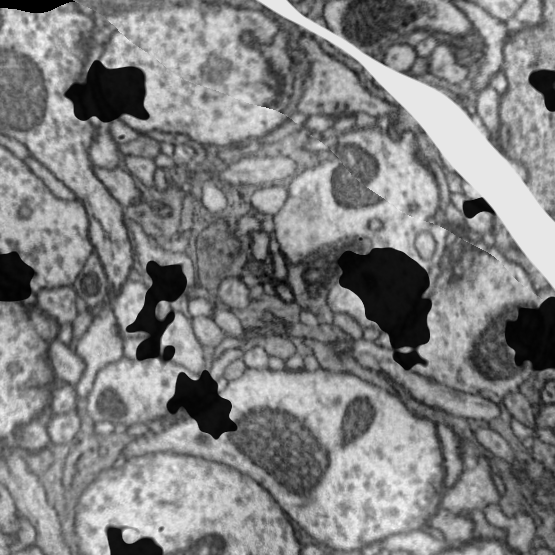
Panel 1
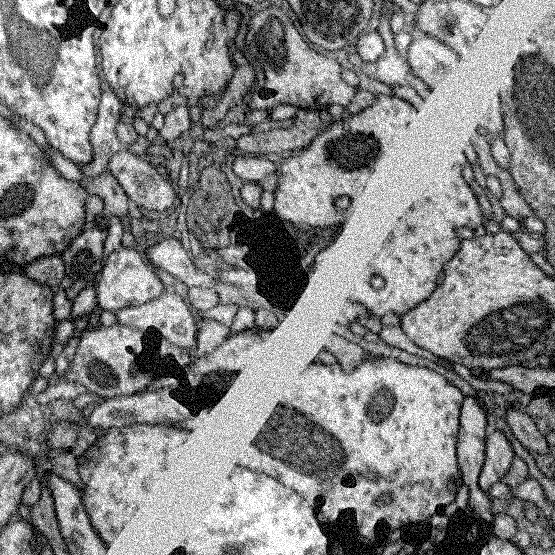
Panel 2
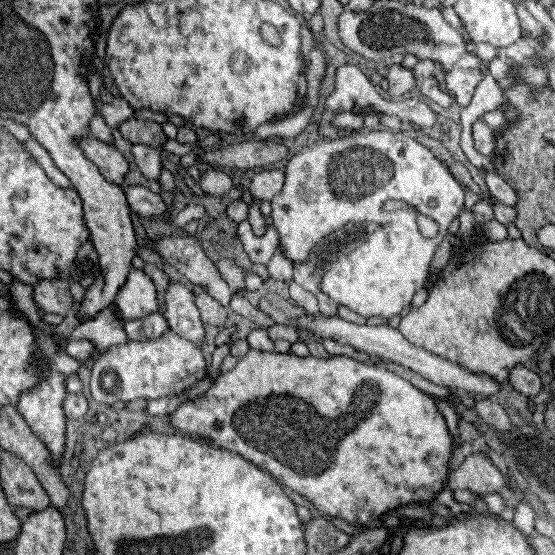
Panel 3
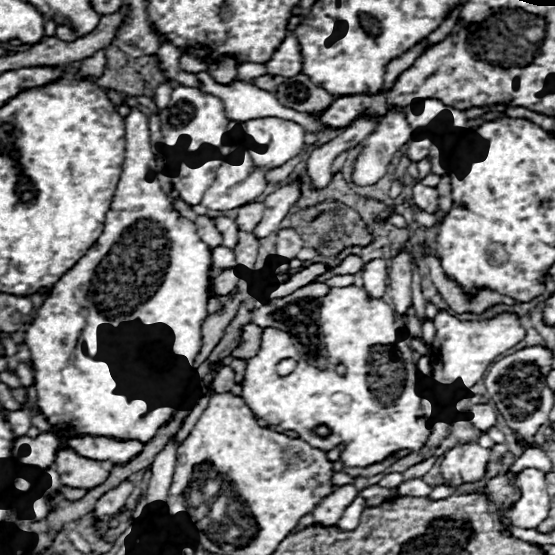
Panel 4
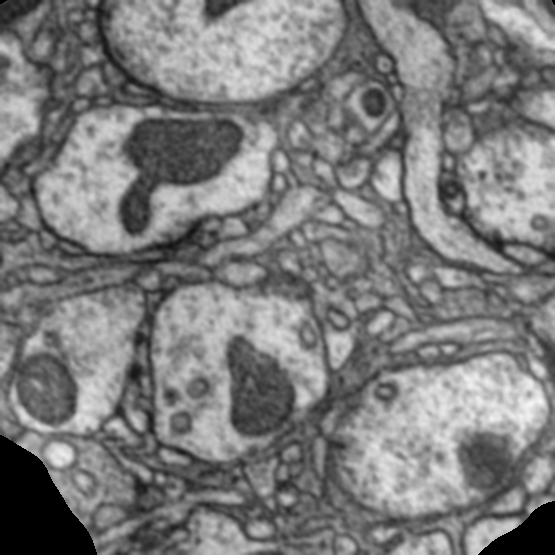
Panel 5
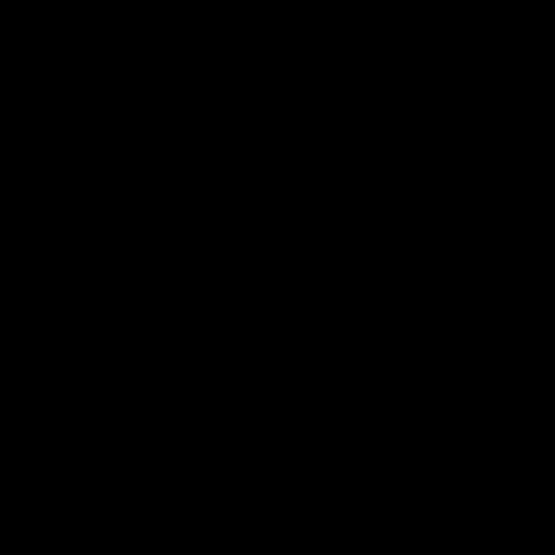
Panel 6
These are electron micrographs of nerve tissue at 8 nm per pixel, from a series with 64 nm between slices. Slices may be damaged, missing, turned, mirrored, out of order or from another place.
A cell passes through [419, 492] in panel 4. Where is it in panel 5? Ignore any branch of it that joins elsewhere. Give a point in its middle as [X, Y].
[176, 485]

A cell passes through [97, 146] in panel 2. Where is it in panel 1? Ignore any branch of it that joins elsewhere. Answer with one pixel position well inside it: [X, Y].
[104, 153]

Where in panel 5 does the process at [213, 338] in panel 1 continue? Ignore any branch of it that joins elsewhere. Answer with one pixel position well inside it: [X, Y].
[332, 215]

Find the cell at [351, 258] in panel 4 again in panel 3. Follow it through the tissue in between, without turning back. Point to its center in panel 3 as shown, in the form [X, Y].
[237, 212]

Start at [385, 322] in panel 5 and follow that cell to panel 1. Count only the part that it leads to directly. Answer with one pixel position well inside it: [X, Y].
[213, 200]

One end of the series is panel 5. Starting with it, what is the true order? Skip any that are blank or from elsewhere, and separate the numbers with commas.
5, 3, 1, 4, 2

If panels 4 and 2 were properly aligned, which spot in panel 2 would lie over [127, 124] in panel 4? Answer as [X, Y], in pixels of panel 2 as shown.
[110, 424]

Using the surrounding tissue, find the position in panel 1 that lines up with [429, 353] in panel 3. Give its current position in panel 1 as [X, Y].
[422, 376]

